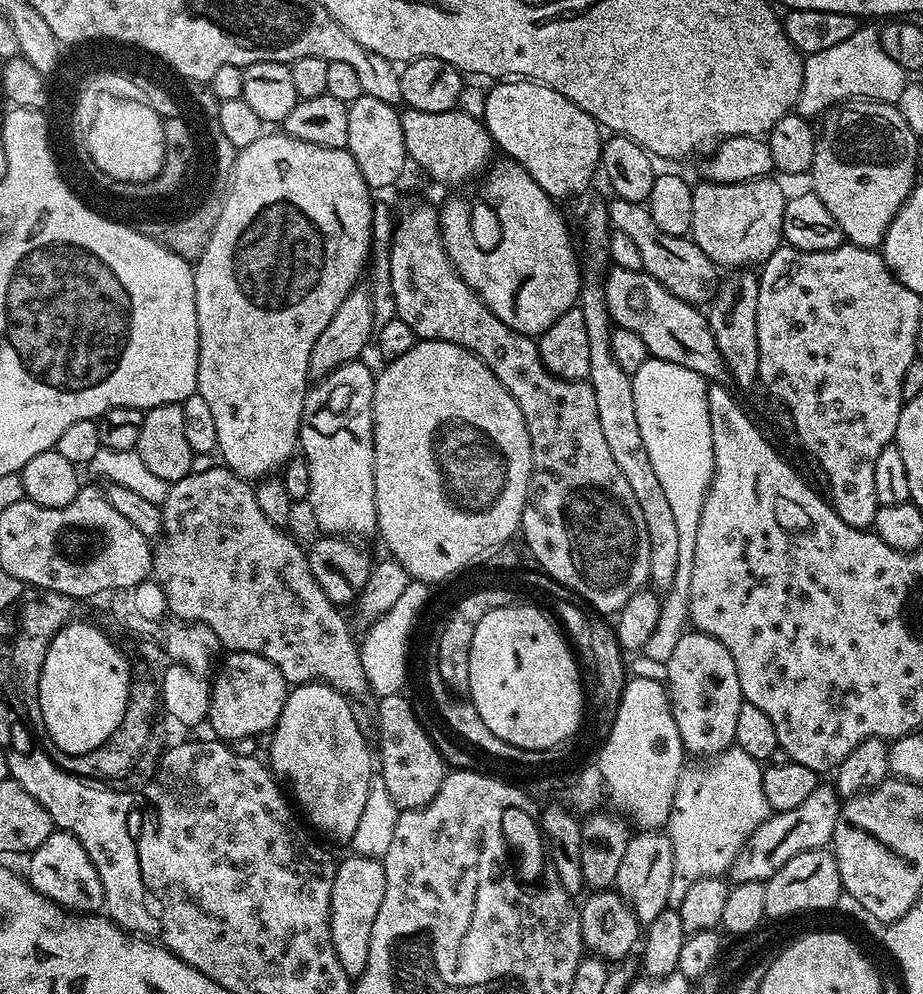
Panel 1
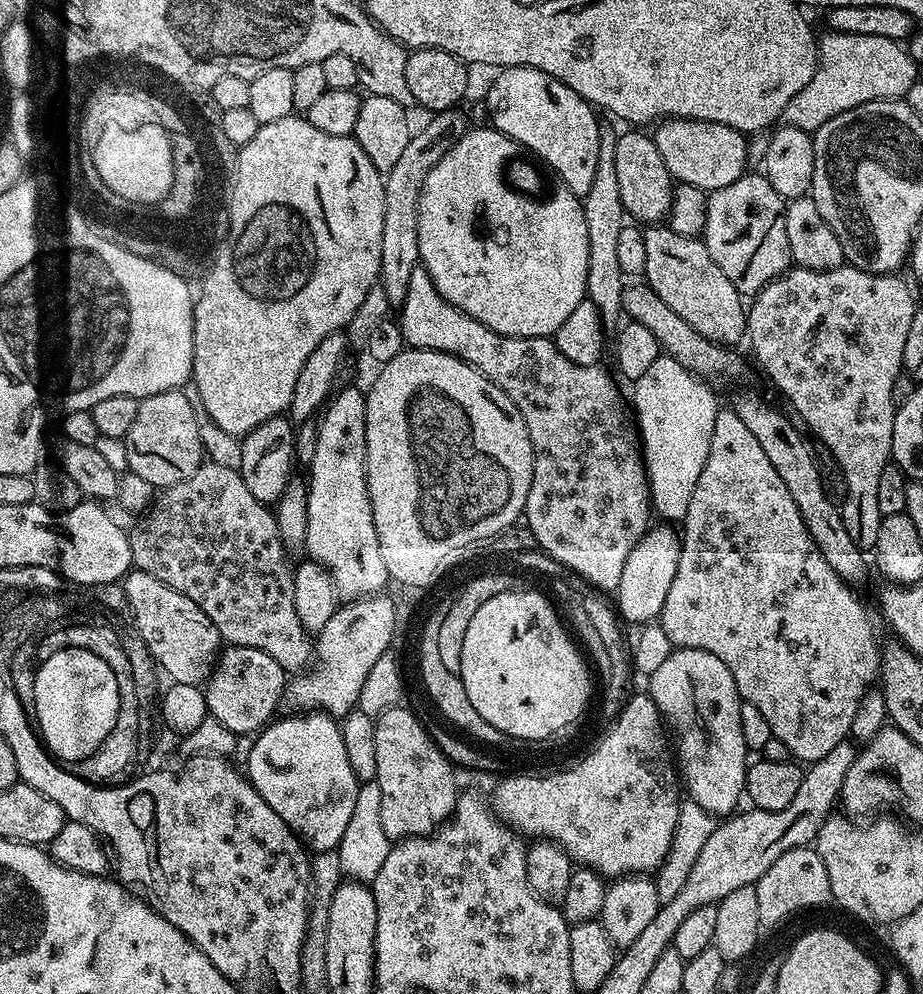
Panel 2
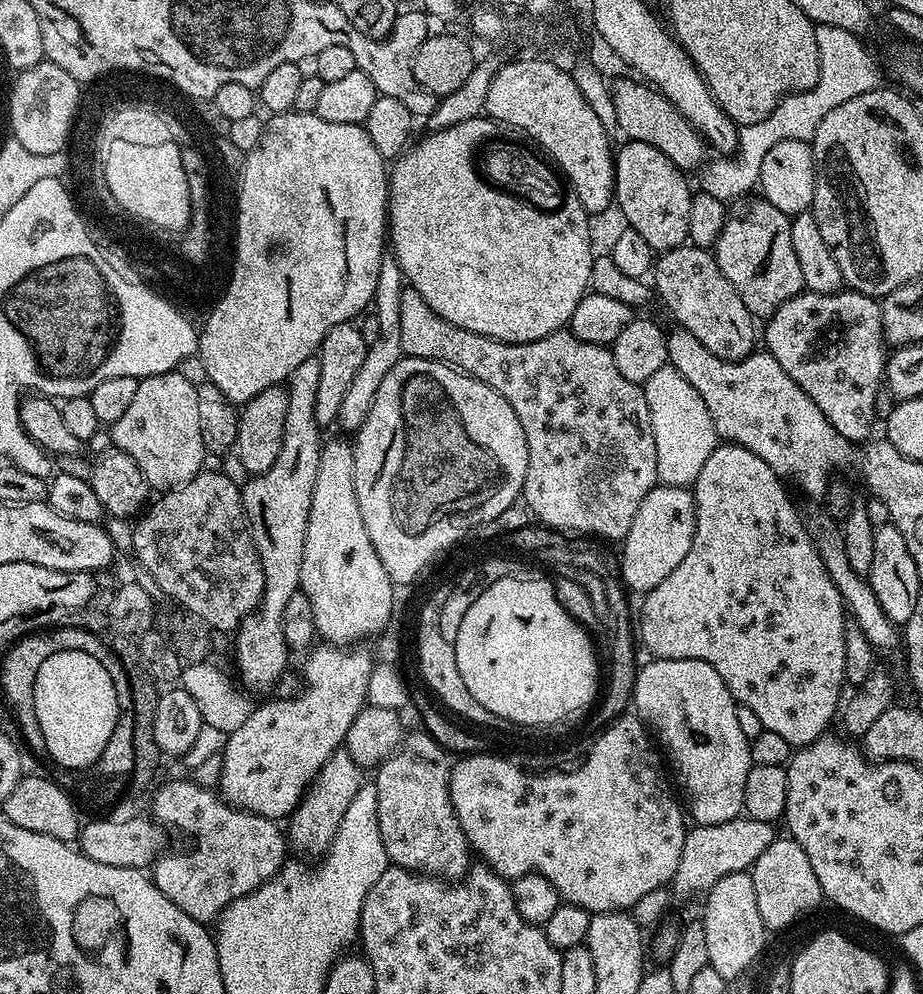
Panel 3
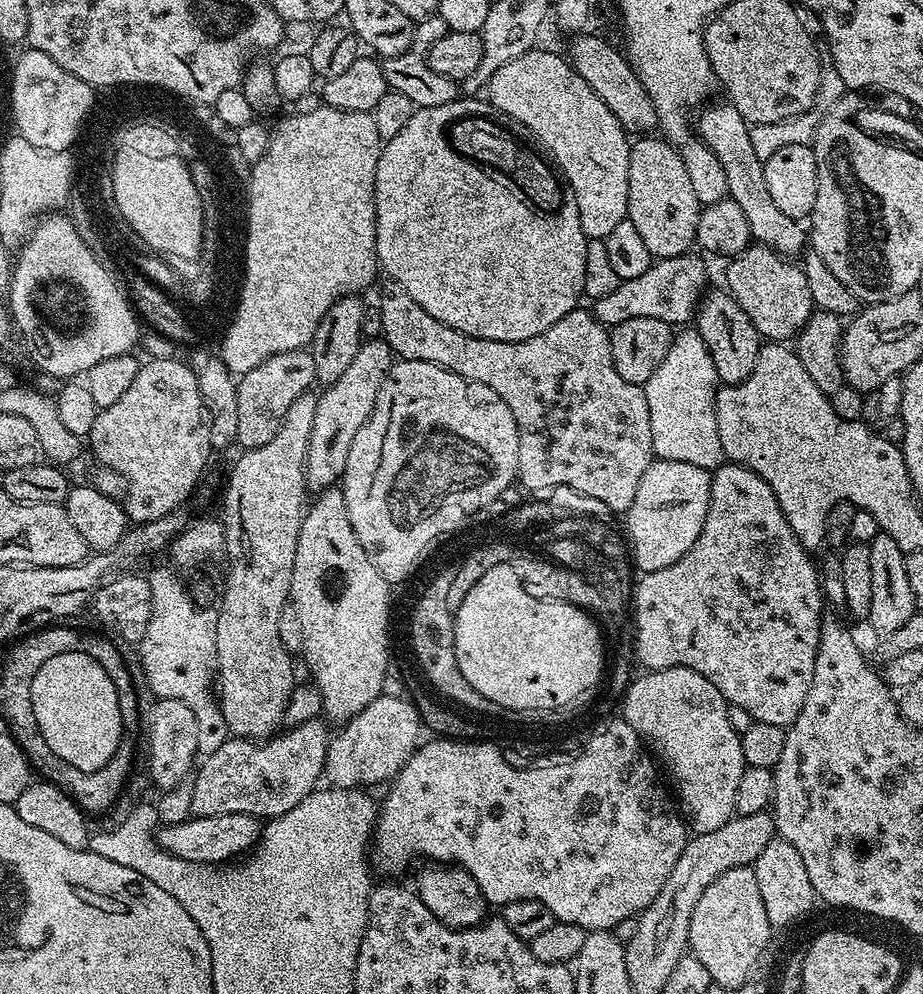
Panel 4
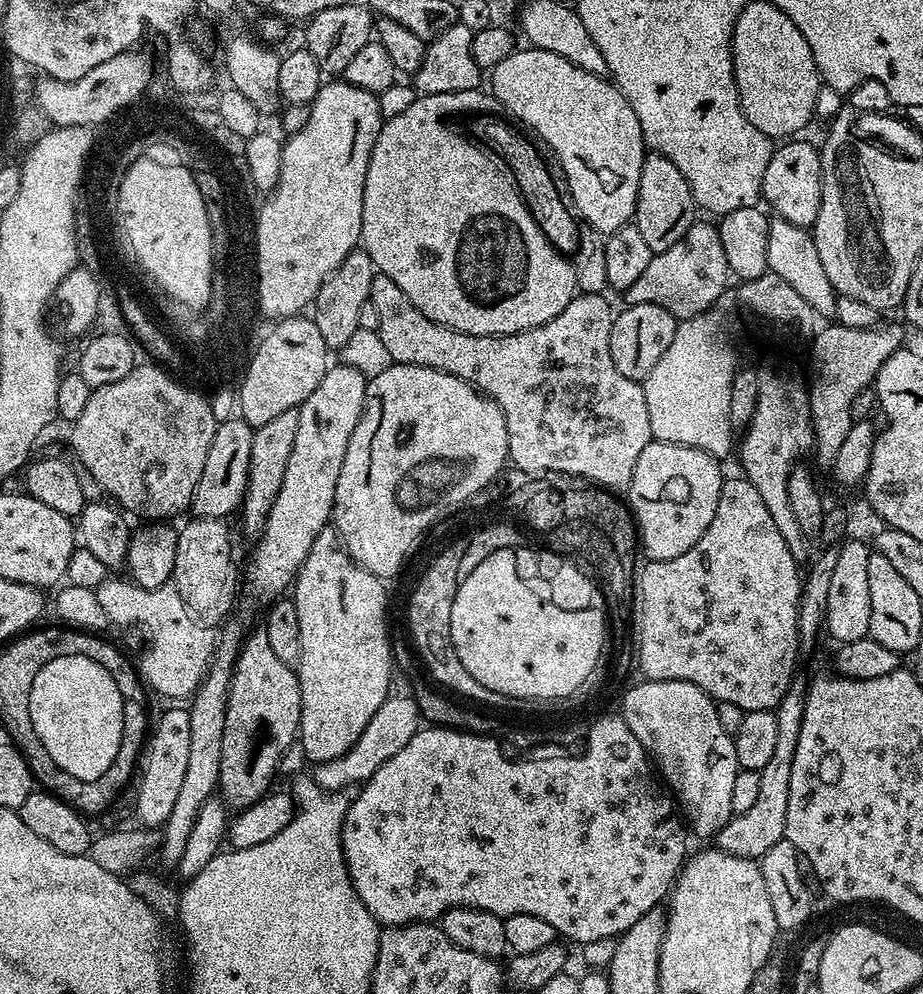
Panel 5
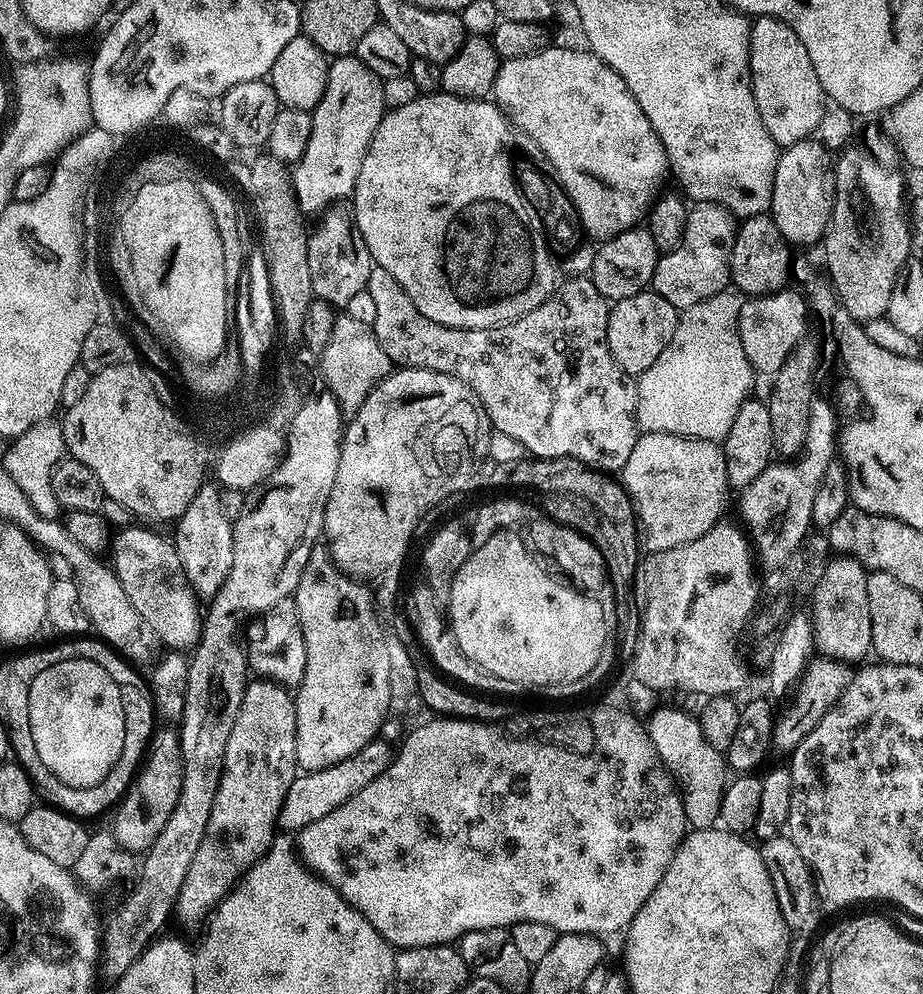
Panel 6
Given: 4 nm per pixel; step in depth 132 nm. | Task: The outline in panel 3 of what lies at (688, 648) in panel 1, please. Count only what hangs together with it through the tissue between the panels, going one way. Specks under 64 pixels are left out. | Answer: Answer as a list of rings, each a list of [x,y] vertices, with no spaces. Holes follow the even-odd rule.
[[[649,659],[637,671],[630,704],[635,715],[654,733],[655,743],[662,749],[674,776],[676,771],[687,815],[691,819],[693,816],[696,824],[737,819],[744,811],[746,774],[753,766],[752,746],[738,727],[736,700],[726,690],[718,670],[697,660]]]

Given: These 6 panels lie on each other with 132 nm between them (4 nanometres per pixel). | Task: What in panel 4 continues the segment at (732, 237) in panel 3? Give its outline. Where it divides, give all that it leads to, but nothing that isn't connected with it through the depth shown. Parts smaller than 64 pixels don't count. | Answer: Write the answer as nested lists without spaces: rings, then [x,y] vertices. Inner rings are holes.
[[[757,242],[727,261],[727,291],[746,310],[746,318],[754,322],[754,330],[768,342],[788,342],[799,336],[814,311],[803,267],[791,263],[794,262],[789,257]]]

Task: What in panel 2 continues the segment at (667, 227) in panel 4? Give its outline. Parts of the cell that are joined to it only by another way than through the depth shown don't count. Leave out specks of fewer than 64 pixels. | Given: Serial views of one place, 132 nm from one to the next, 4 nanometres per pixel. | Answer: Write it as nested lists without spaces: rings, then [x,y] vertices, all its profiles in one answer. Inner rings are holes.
[[[624,130],[616,137],[614,146],[614,167],[618,174],[618,190],[622,194],[622,206],[629,217],[632,216],[644,226],[656,226],[667,217],[672,201],[674,181],[658,154],[658,146],[651,135],[643,136],[640,130]]]

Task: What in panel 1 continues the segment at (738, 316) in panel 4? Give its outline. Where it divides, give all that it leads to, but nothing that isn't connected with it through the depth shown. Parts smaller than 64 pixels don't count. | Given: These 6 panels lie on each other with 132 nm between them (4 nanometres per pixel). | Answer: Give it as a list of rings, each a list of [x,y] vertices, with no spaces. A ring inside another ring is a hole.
[[[619,198],[607,201],[608,223],[613,229],[629,238],[634,238],[634,243],[642,254],[642,269],[651,274],[655,280],[662,282],[670,294],[682,298],[686,302],[697,306],[704,306],[711,301],[718,287],[718,265],[688,236],[675,236],[674,234],[662,234],[658,226],[650,218],[650,210],[647,203],[626,202]]]

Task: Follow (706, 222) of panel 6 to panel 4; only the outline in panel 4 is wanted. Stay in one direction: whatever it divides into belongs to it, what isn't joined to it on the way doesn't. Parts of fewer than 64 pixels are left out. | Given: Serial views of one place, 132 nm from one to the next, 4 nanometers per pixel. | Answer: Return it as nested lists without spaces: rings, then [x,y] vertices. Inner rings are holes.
[[[692,255],[656,260],[648,267],[646,274],[621,280],[620,285],[611,294],[595,300],[590,311],[596,315],[598,322],[605,326],[615,326],[630,318],[658,318],[673,326],[687,325],[684,323],[687,320],[689,323],[696,315],[696,309],[706,292],[704,283],[708,280],[708,272],[704,269],[703,262]]]

